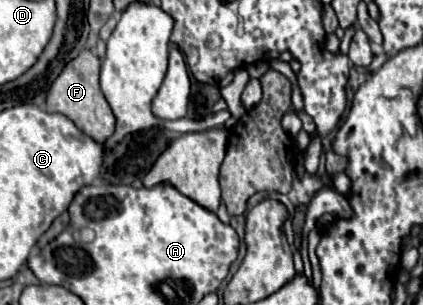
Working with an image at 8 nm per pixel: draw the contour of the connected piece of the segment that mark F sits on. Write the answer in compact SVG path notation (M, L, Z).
M84 49L58 75L58 79L50 87L46 105L48 105L48 111L50 113L56 113L58 111L58 113L66 115L68 119L72 119L74 125L78 129L82 129L88 137L92 137L96 143L106 143L106 139L114 133L114 113L112 113L108 101L104 99L104 95L100 91L98 75L100 75L100 59L92 51Z

